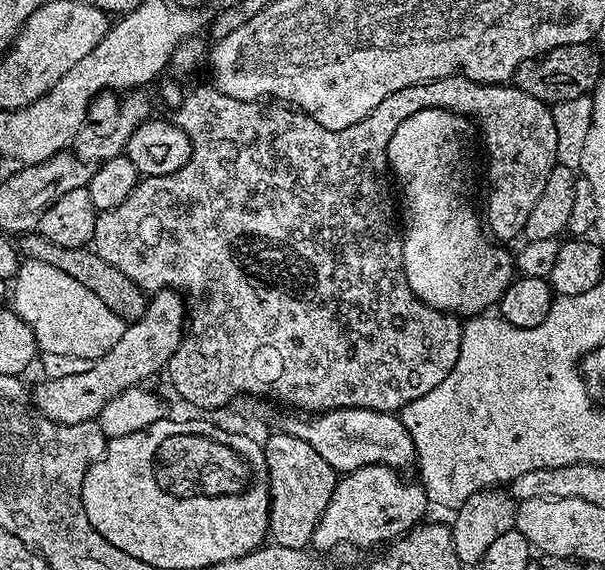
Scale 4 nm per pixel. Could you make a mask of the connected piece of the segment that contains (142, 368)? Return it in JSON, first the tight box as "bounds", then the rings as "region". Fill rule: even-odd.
{"bounds":[31,289,186,423],"region":[[[162,289],[148,300],[147,308],[136,321],[126,326],[123,337],[111,345],[111,349],[100,359],[94,359],[83,369],[83,373],[71,373],[71,377],[42,378],[37,388],[32,388],[31,403],[40,414],[52,423],[92,423],[111,401],[128,387],[144,384],[145,379],[166,370],[169,359],[179,349],[186,334],[185,319],[181,316],[181,303],[169,289]]]}

